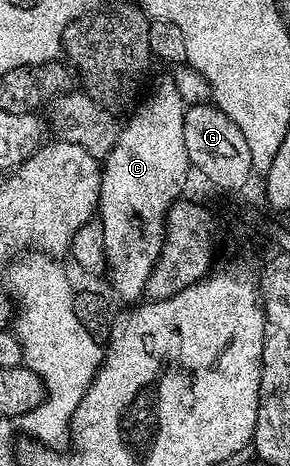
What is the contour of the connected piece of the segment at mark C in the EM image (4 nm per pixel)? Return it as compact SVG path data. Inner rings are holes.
M174 81L161 83L143 100L134 107L135 115L122 123L117 144L102 163L97 207L103 227L103 257L111 265L111 286L127 304L144 297L151 270L163 252L167 210L180 201L187 170L192 169L185 148L185 103Z

